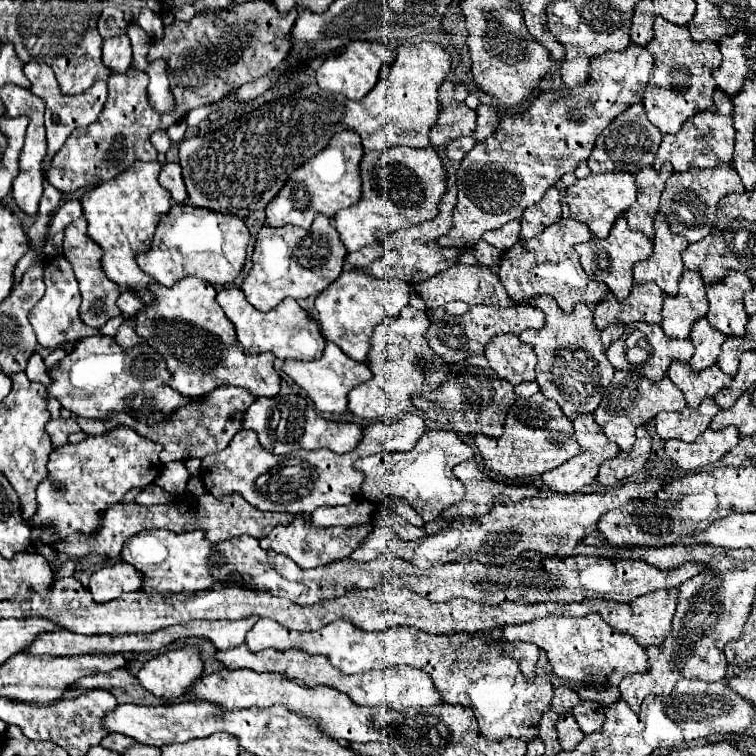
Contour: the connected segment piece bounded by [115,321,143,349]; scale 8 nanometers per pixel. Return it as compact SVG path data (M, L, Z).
M125 321L125 323L119 327L115 339L117 339L119 345L123 345L123 349L129 349L131 345L139 345L139 343L143 343L143 339L137 337L137 333L133 331L133 323L131 323L131 321Z

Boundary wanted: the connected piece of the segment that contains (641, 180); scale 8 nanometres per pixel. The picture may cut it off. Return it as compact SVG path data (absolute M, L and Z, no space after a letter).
M643 167L635 173L637 181L637 201L627 209L627 221L633 231L645 233L653 239L653 221L659 209L659 195L665 185L665 175L655 171L653 167Z

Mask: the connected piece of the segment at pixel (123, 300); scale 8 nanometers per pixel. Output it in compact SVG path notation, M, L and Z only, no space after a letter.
M125 289L117 299L117 307L121 309L123 315L135 315L143 307L143 301L133 289Z

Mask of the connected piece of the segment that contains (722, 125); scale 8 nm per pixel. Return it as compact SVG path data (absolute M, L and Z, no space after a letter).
M715 89L711 109L705 109L695 117L687 119L679 129L679 133L663 135L653 167L659 169L663 163L671 163L673 171L687 171L691 167L701 169L715 167L717 161L731 161L733 143L735 143L735 129L731 123L731 99L721 89Z

